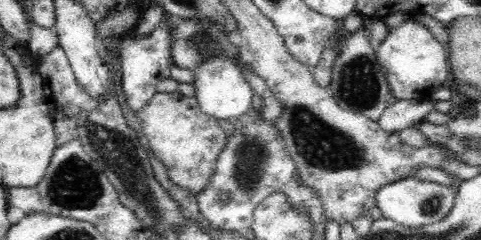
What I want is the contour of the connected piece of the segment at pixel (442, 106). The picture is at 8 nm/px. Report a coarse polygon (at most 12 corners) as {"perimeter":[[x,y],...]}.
{"perimeter":[[399,100],[378,122],[405,133],[431,111],[449,115],[451,101]]}

